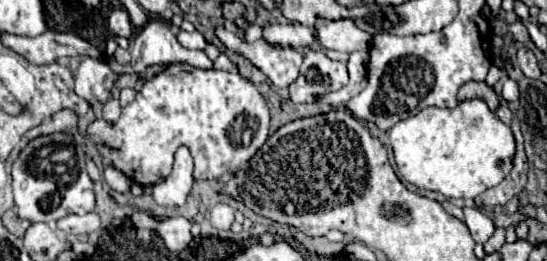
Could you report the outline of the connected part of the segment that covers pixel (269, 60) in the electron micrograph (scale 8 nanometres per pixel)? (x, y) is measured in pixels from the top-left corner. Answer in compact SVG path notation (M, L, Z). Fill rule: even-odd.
M218 28L216 36L222 40L226 48L246 56L254 66L258 66L272 80L274 86L288 88L296 80L302 64L302 54L298 54L294 48L272 46L266 40L248 44L246 40L240 40L236 34L228 32L226 28Z

